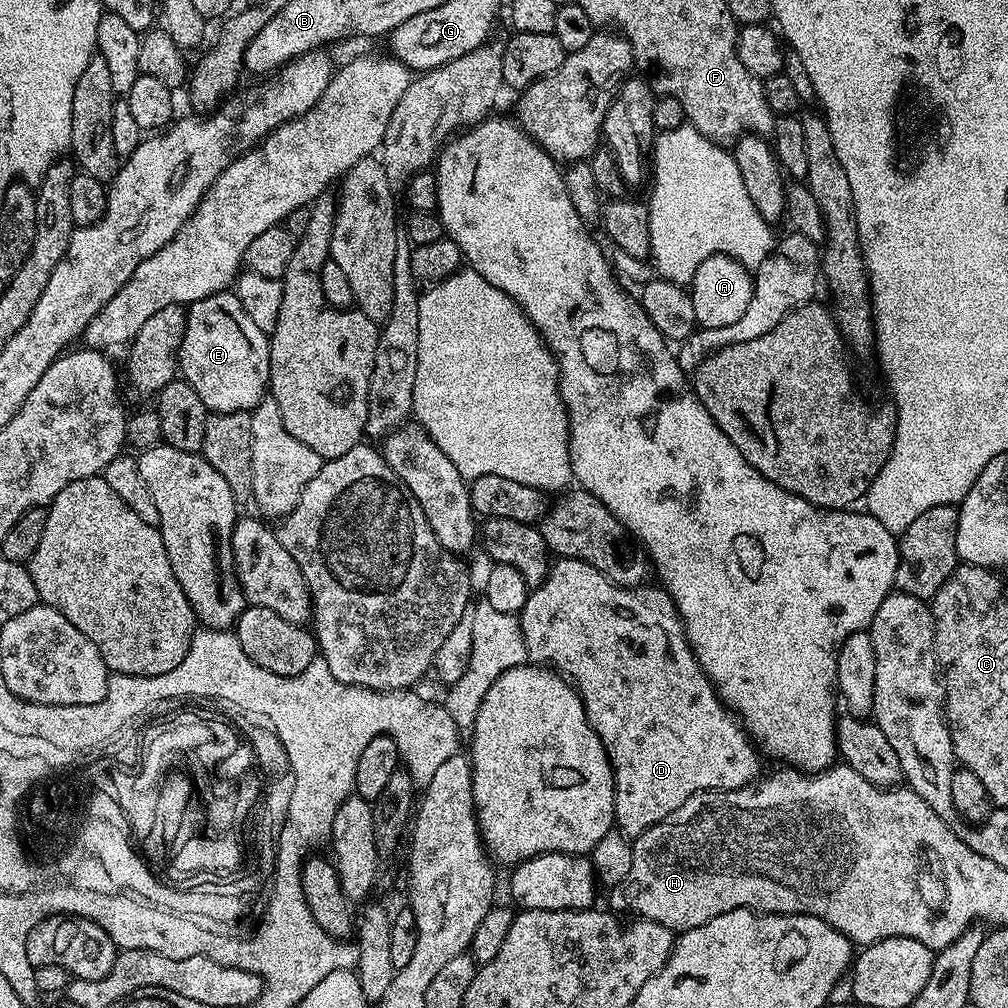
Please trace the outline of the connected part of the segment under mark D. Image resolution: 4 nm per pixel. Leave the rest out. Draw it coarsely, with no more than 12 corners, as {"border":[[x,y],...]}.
{"border":[[560,558],[518,613],[629,838],[761,753],[660,586]]}

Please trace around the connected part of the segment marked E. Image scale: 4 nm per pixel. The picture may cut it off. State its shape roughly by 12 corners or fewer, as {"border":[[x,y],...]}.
{"border":[[235,291],[187,305],[178,372],[209,413],[268,392],[269,333]]}

